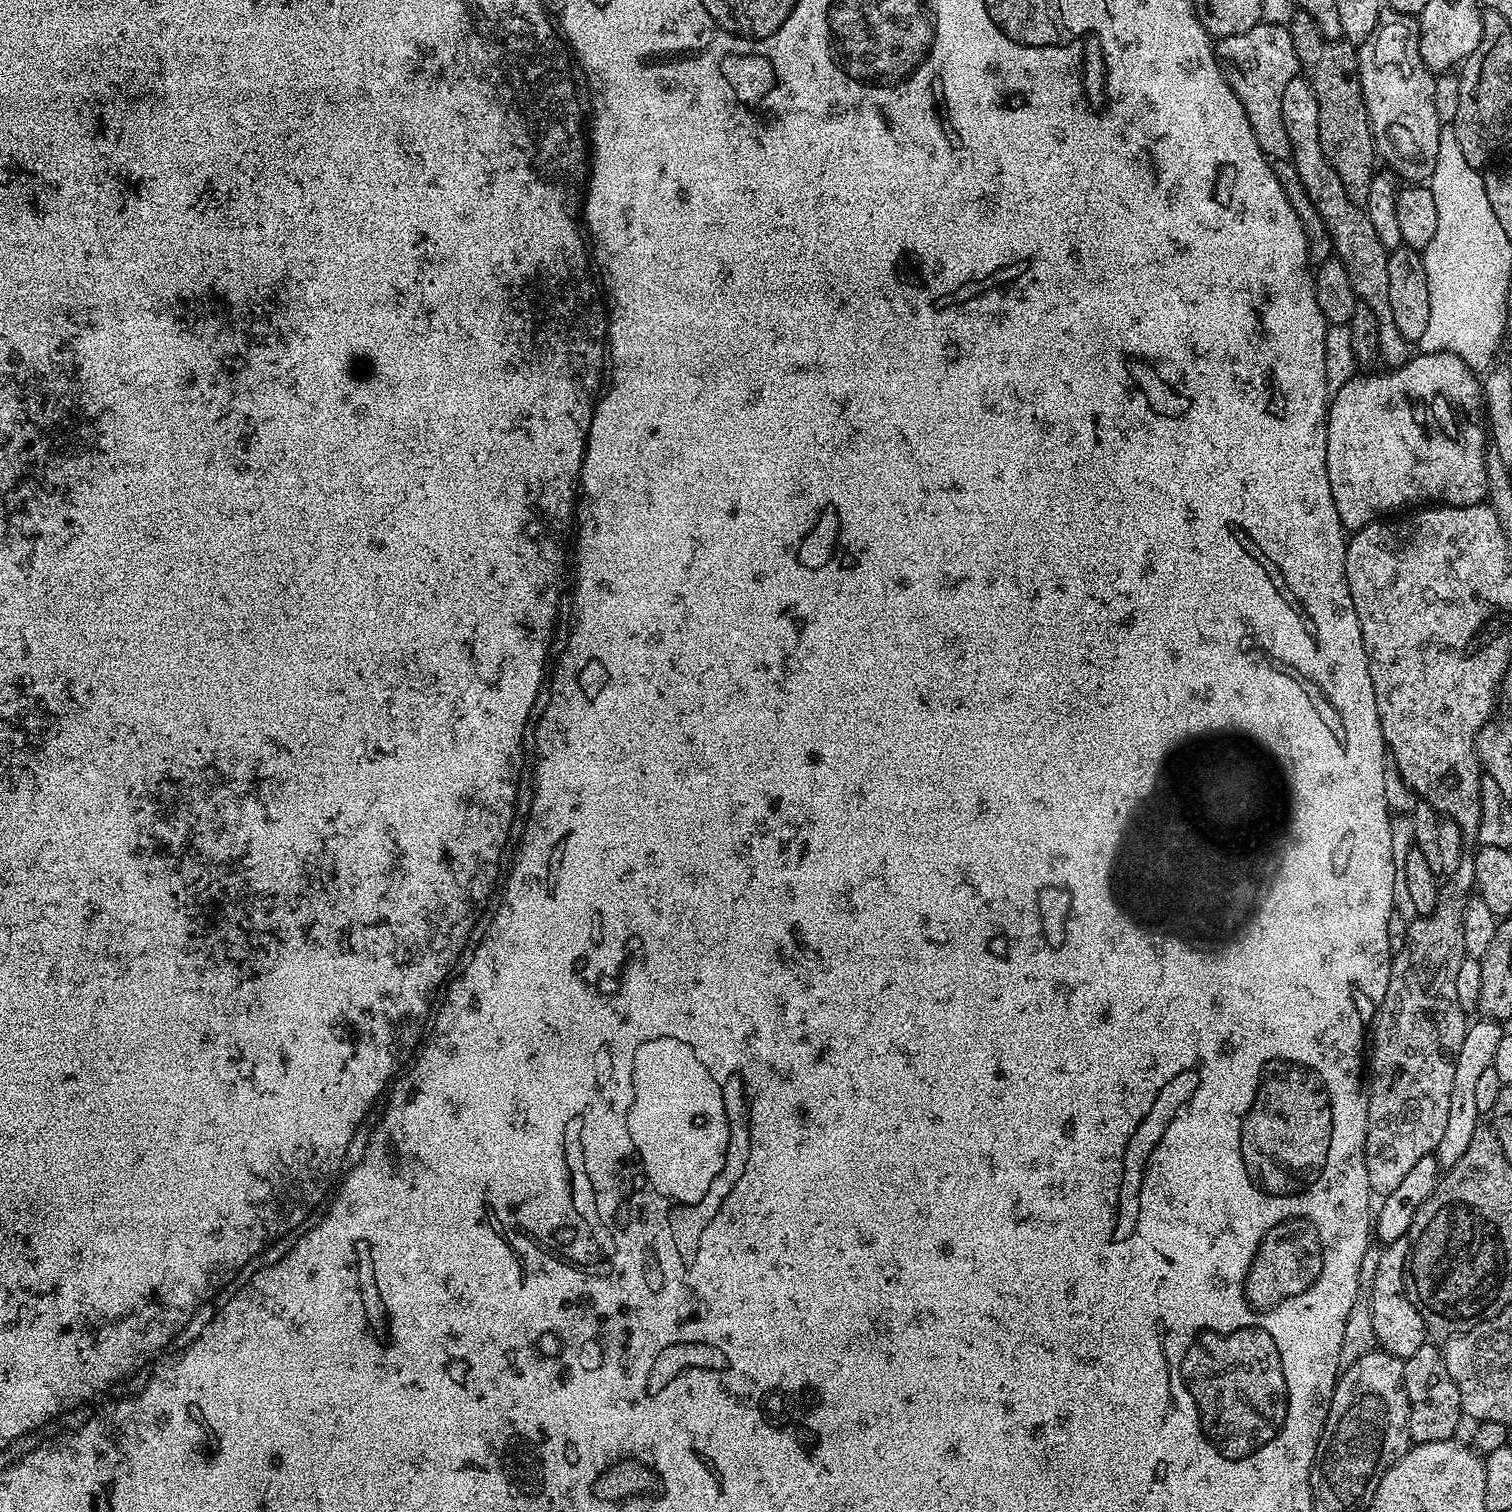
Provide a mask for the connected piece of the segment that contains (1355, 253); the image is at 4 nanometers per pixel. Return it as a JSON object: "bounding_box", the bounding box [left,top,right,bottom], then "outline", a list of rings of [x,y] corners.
{"bounding_box":[1282,74,1410,368],"outline":[[[1297,74],[1282,94],[1282,123],[1286,125],[1286,134],[1290,134],[1292,165],[1298,170],[1310,202],[1314,202],[1324,227],[1332,236],[1335,255],[1346,266],[1346,274],[1350,274],[1350,286],[1354,286],[1356,299],[1374,310],[1374,318],[1380,331],[1379,359],[1385,360],[1388,368],[1402,366],[1410,358],[1410,342],[1402,338],[1402,334],[1398,334],[1398,326],[1394,326],[1394,313],[1390,310],[1389,249],[1384,248],[1382,242],[1378,242],[1378,234],[1370,223],[1367,211],[1361,205],[1355,204],[1350,194],[1346,194],[1346,186],[1342,186],[1338,170],[1334,170],[1326,154],[1322,154],[1322,142],[1318,138],[1318,98],[1314,98],[1312,85],[1303,75]]]}

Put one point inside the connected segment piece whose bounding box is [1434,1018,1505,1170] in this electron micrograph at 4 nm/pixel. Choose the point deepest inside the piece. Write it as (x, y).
(1481, 1043)

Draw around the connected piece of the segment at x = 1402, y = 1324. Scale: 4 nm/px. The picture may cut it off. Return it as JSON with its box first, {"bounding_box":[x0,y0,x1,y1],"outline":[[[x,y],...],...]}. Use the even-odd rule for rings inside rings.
{"bounding_box":[1372,1239,1429,1358],"outline":[[[1407,1239],[1395,1240],[1380,1248],[1378,1270],[1374,1273],[1374,1286],[1372,1287],[1372,1325],[1376,1335],[1377,1345],[1383,1351],[1407,1358],[1418,1350],[1429,1339],[1428,1327],[1424,1324],[1422,1314],[1410,1302],[1408,1293],[1404,1290],[1404,1273],[1408,1266]]]}

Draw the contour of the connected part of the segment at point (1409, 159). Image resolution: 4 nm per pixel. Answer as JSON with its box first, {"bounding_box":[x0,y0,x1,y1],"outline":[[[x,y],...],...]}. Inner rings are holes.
{"bounding_box":[1358,9,1442,182],"outline":[[[1383,9],[1378,18],[1378,26],[1374,26],[1374,34],[1366,38],[1364,43],[1359,45],[1358,55],[1360,57],[1360,85],[1362,86],[1362,98],[1366,102],[1366,114],[1372,127],[1372,142],[1376,145],[1376,155],[1381,161],[1389,164],[1391,171],[1404,182],[1428,182],[1434,174],[1434,162],[1438,162],[1438,138],[1442,123],[1438,118],[1438,113],[1434,110],[1434,88],[1437,77],[1421,62],[1420,52],[1420,26],[1419,21],[1410,15],[1392,9]]]}

